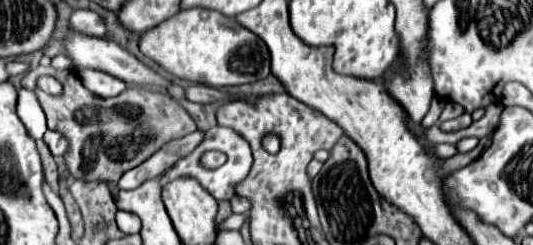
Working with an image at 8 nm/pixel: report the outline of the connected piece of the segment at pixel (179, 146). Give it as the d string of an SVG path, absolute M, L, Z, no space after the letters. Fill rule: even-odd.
M195 131L195 133L185 135L181 139L169 141L165 147L161 147L147 161L143 161L135 169L129 169L127 173L123 173L123 177L119 179L119 189L135 189L141 183L145 183L147 179L155 179L155 177L163 175L179 159L187 157L201 143L201 139L203 139L203 133L201 131Z

